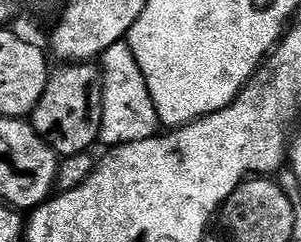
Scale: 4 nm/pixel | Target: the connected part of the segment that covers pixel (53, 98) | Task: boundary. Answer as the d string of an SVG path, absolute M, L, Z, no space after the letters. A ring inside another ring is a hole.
M67 62L59 69L52 71L47 78L45 94L41 94L41 102L31 111L29 123L37 130L37 134L55 151L56 156L72 156L94 149L99 140L101 130L101 106L103 105L103 77L101 68L95 62Z

